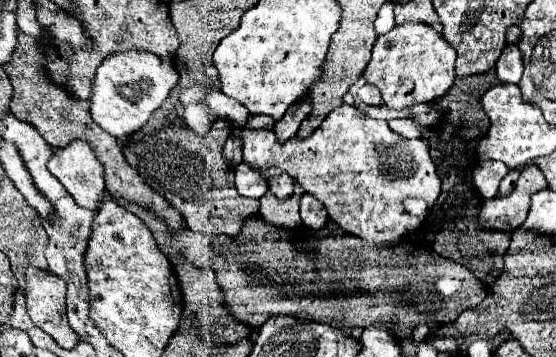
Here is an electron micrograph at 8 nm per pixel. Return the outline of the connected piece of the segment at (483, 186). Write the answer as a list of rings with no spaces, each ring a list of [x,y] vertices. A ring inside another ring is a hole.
[[[484,161],[476,165],[472,179],[476,189],[482,193],[482,197],[488,199],[498,195],[498,185],[506,173],[508,173],[508,167],[502,161]]]

